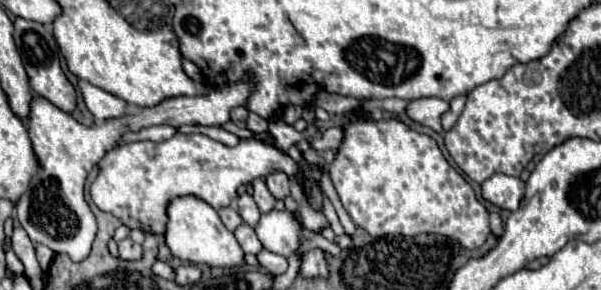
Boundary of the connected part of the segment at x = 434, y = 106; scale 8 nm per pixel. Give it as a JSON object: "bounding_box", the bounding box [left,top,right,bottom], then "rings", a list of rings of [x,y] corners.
{"bounding_box":[407,97,449,133],"rings":[[[423,97],[423,99],[411,99],[407,103],[407,115],[419,125],[431,127],[433,131],[441,133],[441,115],[449,111],[449,103],[439,97]]]}

